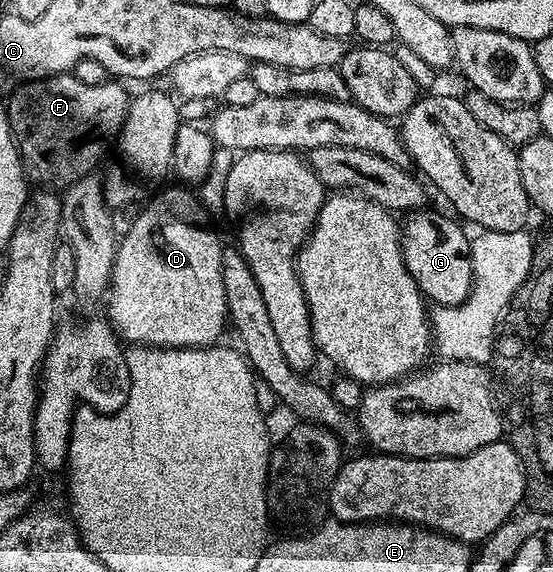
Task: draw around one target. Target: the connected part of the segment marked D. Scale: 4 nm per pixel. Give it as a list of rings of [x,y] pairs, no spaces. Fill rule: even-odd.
[[[176,186],[172,189],[166,190],[164,193],[160,194],[158,198],[155,199],[154,202],[151,203],[150,206],[147,207],[146,210],[143,211],[142,214],[139,215],[138,218],[135,219],[134,222],[130,225],[130,230],[127,231],[126,234],[121,234],[120,240],[117,242],[115,251],[114,251],[114,262],[112,263],[112,273],[110,275],[110,288],[108,292],[105,294],[104,297],[104,306],[106,305],[106,313],[105,316],[108,318],[111,325],[114,326],[114,332],[117,334],[119,338],[123,342],[129,343],[131,346],[136,345],[157,345],[159,349],[204,349],[210,346],[213,346],[215,344],[214,341],[217,339],[218,336],[222,333],[222,328],[227,328],[228,325],[228,318],[226,315],[226,300],[224,299],[224,275],[222,274],[222,250],[224,248],[223,242],[218,242],[218,237],[216,234],[213,233],[212,230],[209,229],[208,226],[206,226],[206,217],[204,214],[202,214],[202,209],[200,206],[198,206],[198,201],[196,198],[193,197],[193,195],[184,190],[187,188]]]

